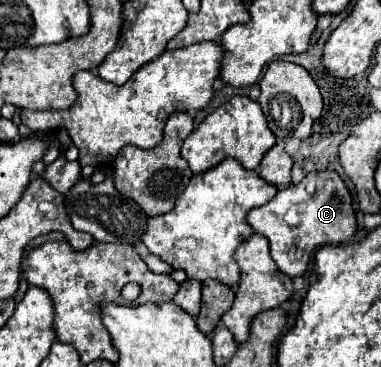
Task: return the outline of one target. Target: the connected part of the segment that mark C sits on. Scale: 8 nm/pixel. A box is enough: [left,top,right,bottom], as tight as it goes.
[247,171,357,277]

